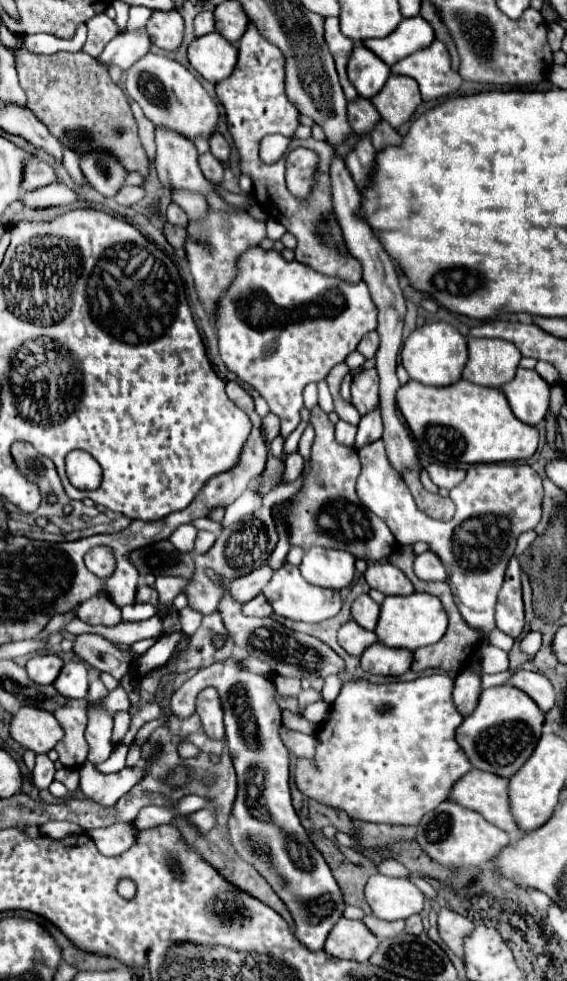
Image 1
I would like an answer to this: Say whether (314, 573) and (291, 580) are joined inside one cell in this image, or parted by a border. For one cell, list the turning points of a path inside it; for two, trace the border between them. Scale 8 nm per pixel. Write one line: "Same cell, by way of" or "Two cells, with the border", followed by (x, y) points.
Two cells, with the border (299, 566), (299, 570), (302, 574), (302, 577), (304, 577), (304, 579), (308, 583), (311, 583), (312, 585), (317, 585), (318, 587), (339, 591)

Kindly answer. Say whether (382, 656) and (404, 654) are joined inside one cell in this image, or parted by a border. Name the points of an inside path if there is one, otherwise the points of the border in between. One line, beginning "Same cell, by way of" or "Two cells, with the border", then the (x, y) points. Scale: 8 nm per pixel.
Same cell, by way of (393, 658)

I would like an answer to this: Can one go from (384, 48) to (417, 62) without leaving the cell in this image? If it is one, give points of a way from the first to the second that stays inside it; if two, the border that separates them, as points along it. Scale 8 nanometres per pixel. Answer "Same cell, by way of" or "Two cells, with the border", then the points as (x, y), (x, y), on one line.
Two cells, with the border (391, 66), (405, 59), (408, 55), (429, 47), (435, 40)

